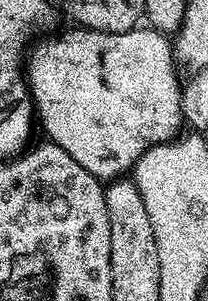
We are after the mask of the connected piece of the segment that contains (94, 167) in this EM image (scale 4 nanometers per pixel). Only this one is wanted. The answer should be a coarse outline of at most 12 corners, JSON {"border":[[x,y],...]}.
{"border":[[69,27],[27,53],[44,136],[117,179],[182,132],[170,38]]}

